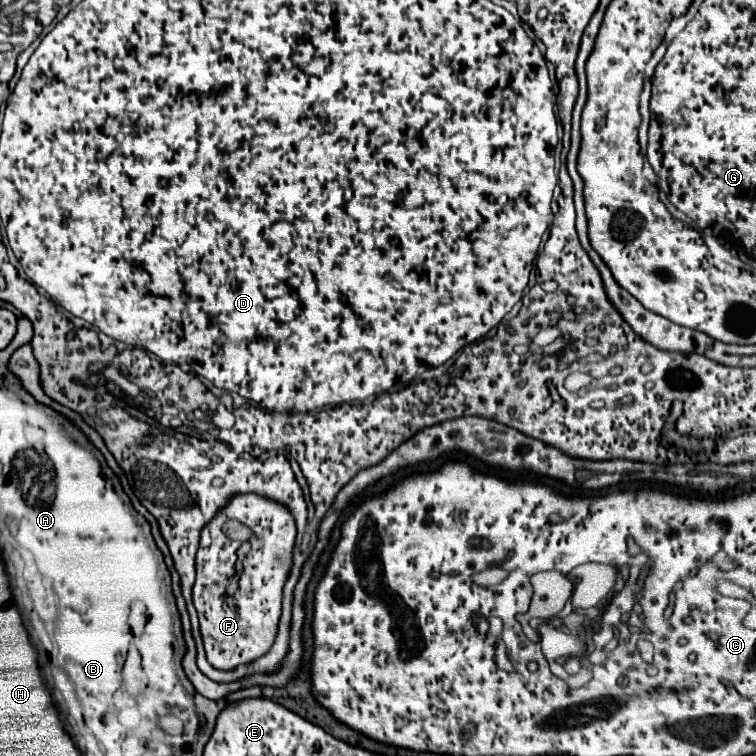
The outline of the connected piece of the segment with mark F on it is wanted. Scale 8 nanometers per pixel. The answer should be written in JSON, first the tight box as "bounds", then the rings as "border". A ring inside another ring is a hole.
{"bounds":[193,494,295,670],"border":[[[235,494],[201,530],[199,548],[195,556],[195,586],[193,604],[199,616],[201,638],[211,666],[219,670],[231,670],[243,662],[251,662],[263,656],[277,634],[277,622],[281,614],[281,590],[291,566],[291,550],[295,544],[295,518],[291,510],[267,496],[259,494]],[[225,520],[239,520],[247,524],[255,536],[251,538],[251,550],[243,562],[243,574],[235,592],[233,606],[225,604],[225,586],[229,584],[229,562],[237,560],[239,542],[229,540],[223,534]]]}

